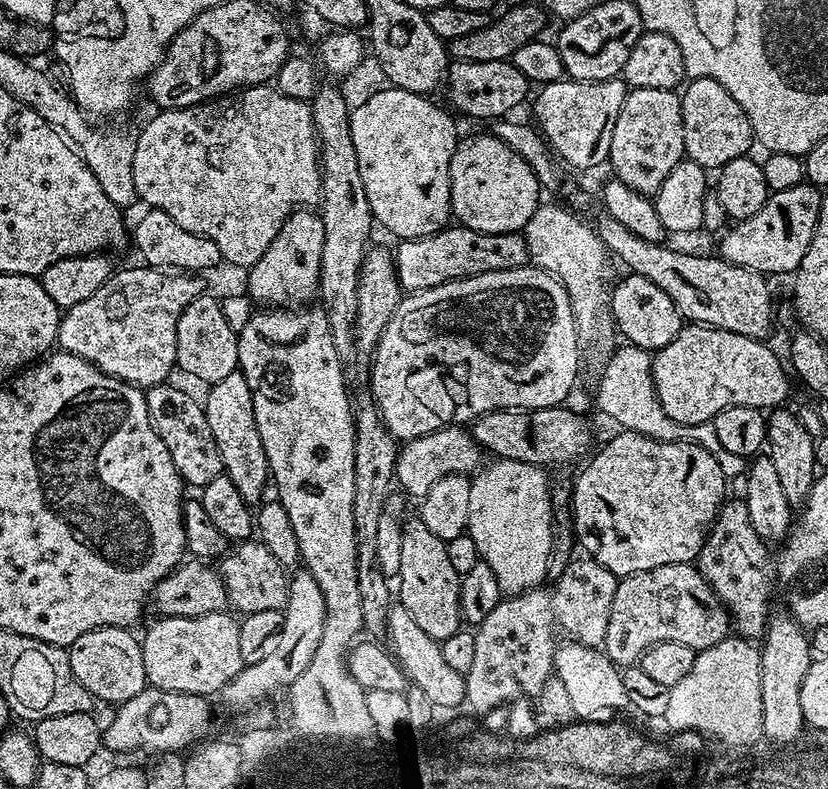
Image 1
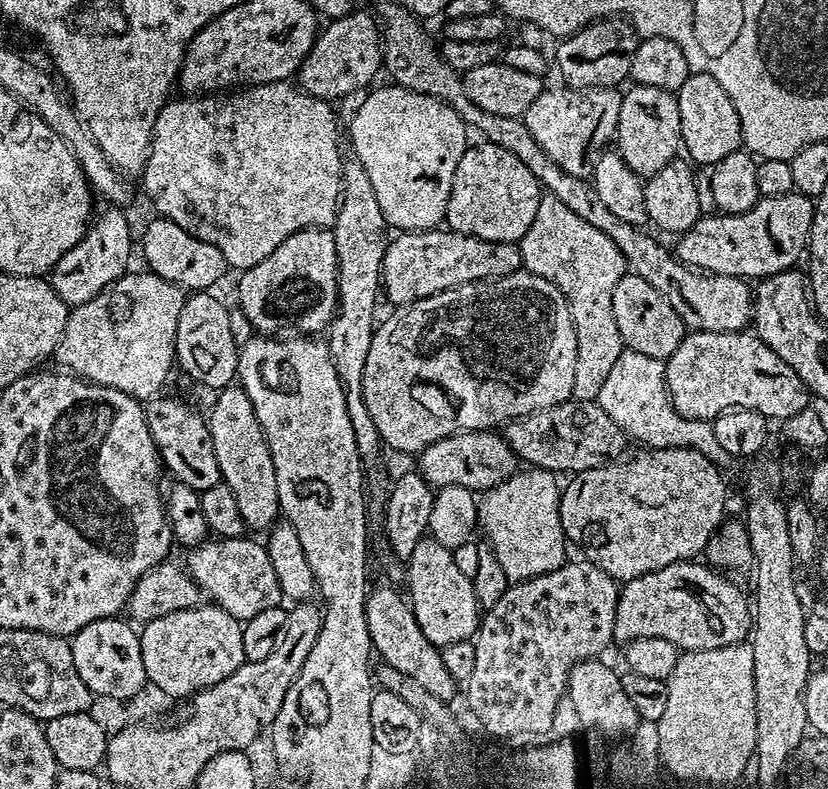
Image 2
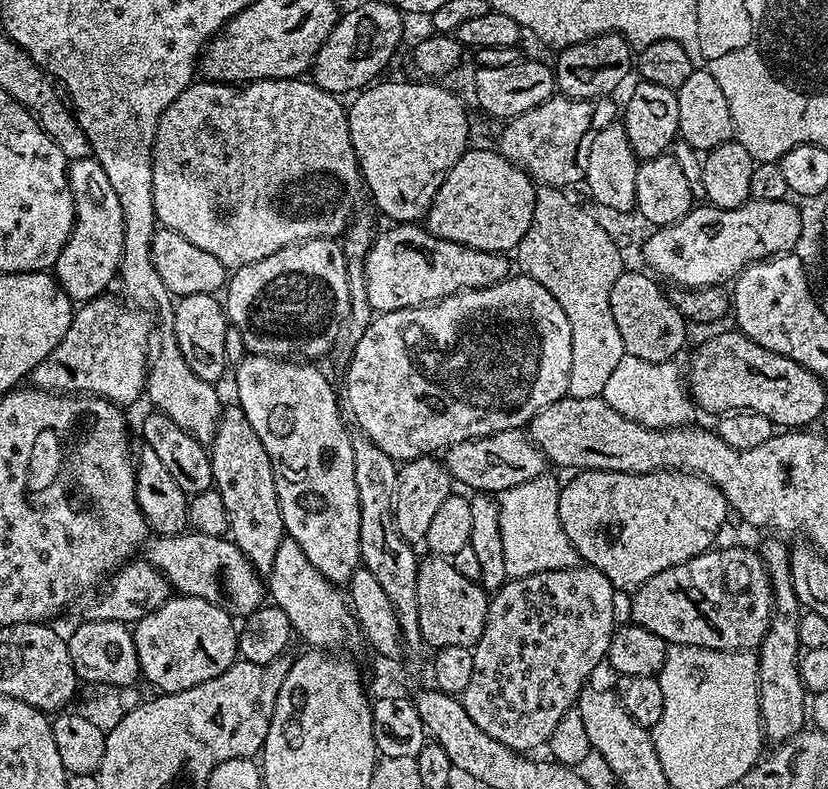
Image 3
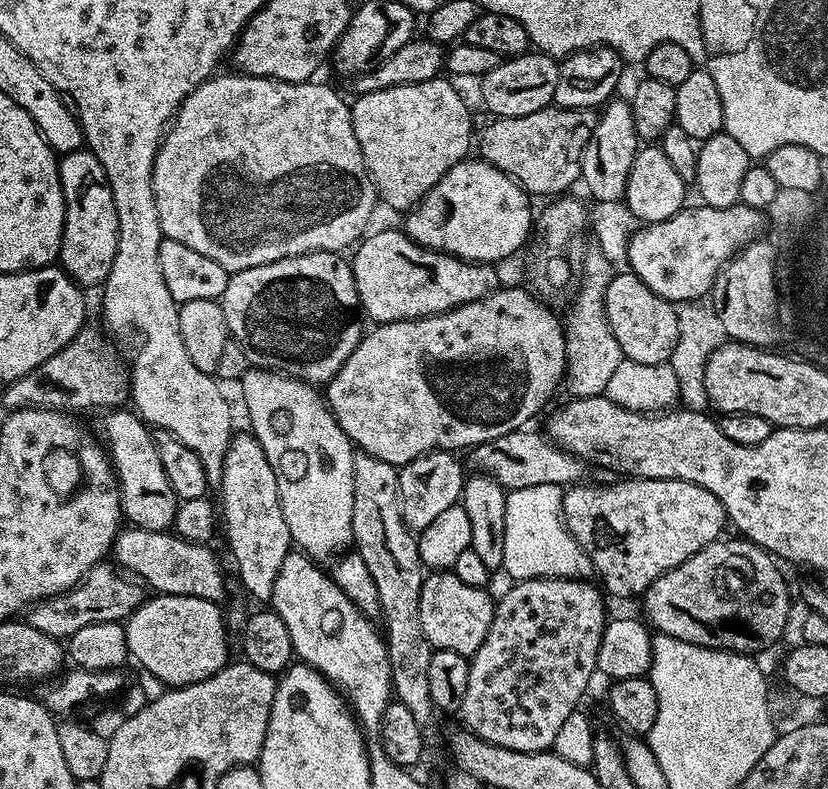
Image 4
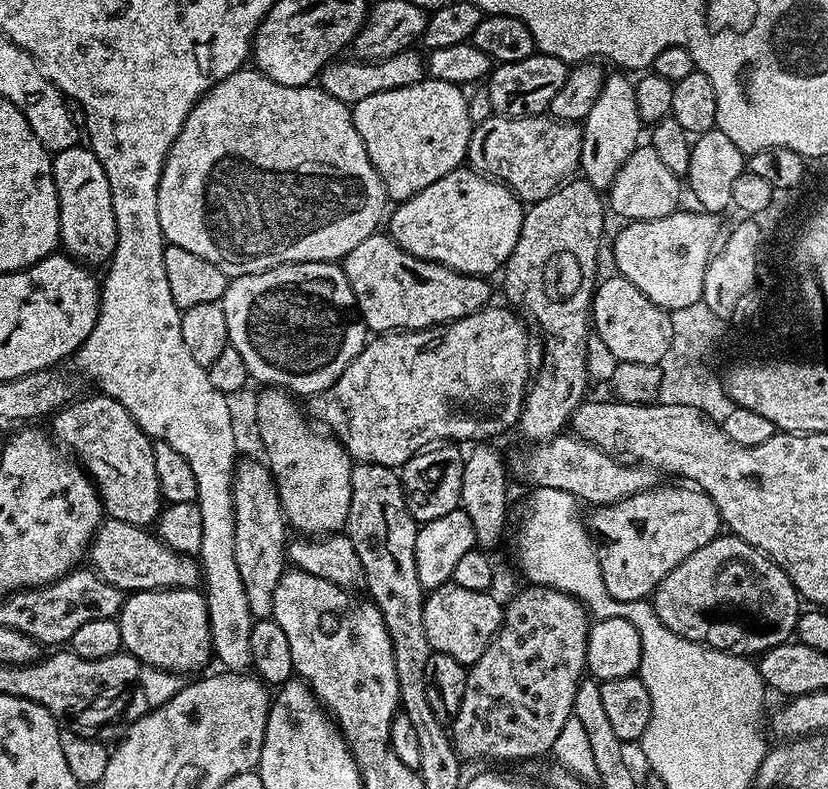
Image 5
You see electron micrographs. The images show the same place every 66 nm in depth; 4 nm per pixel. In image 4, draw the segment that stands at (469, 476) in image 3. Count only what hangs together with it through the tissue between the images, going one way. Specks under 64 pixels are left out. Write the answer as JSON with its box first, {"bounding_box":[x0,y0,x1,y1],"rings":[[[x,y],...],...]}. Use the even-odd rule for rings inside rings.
{"bounding_box":[471,430,586,490],"rings":[[[517,430],[502,434],[502,438],[479,444],[471,449],[472,464],[477,473],[494,477],[506,490],[525,488],[526,486],[546,486],[558,484],[571,486],[585,479],[586,465],[577,456],[563,452],[553,444],[547,435],[529,430]]]}

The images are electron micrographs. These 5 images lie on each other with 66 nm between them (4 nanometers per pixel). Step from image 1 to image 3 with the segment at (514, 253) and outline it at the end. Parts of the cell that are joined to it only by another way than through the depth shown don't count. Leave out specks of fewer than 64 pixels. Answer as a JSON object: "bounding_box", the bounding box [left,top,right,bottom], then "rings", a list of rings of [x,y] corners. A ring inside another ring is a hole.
{"bounding_box":[364,222,510,313],"rings":[[[400,222],[377,235],[364,260],[366,270],[366,298],[370,298],[373,313],[393,312],[407,308],[421,308],[424,304],[435,304],[437,300],[452,296],[456,292],[465,292],[468,288],[485,288],[508,279],[510,260],[505,253],[487,252],[458,242],[443,240],[428,231],[427,227],[416,222]]]}

